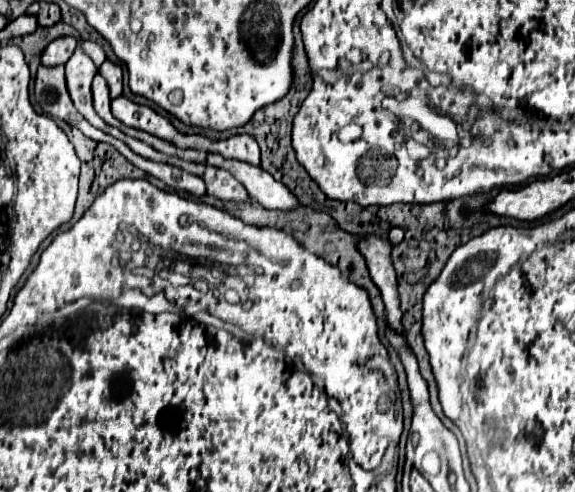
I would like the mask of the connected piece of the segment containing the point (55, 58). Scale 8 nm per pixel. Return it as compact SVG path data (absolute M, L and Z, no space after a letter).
M59 37L53 43L47 45L47 49L43 51L41 63L45 67L53 67L53 65L65 65L69 61L69 57L73 55L77 47L77 41L73 37Z

